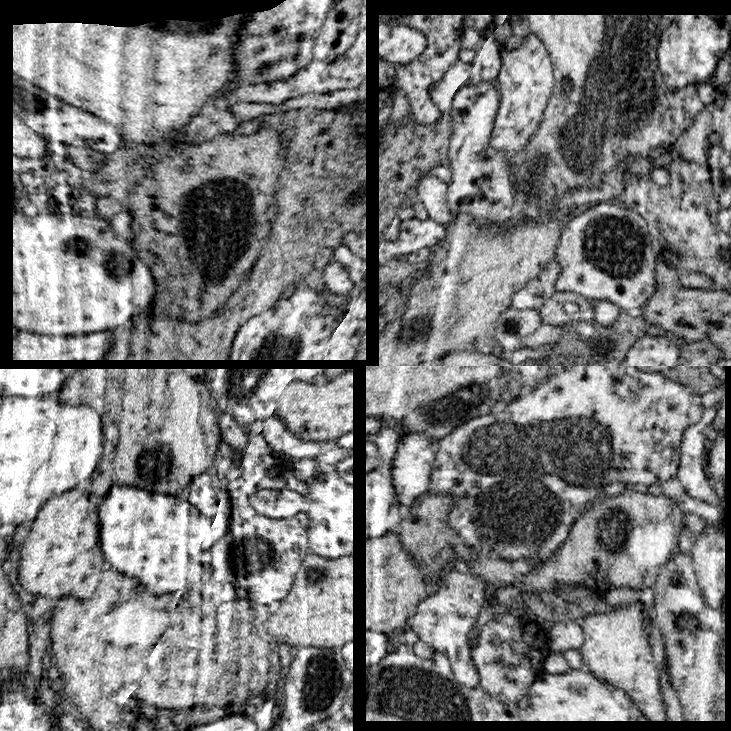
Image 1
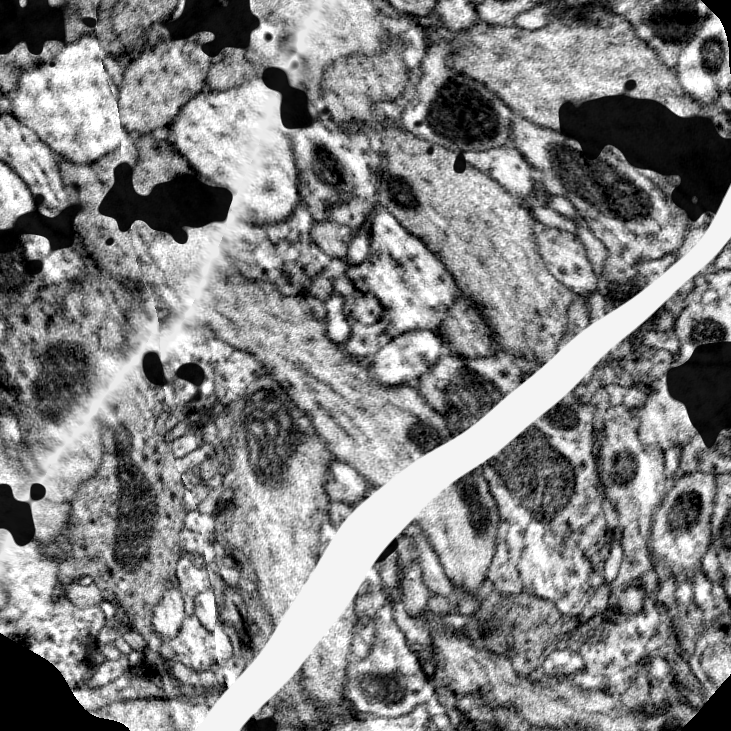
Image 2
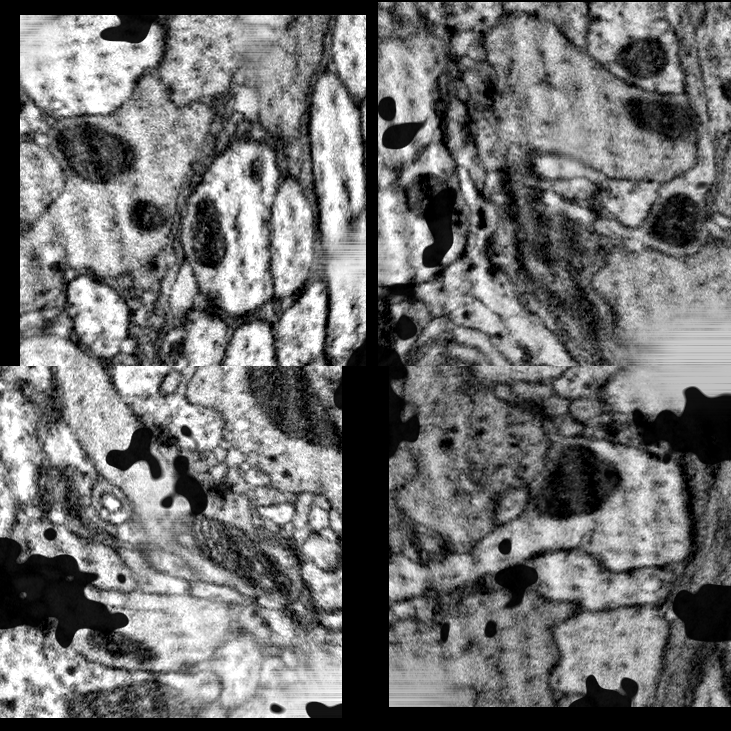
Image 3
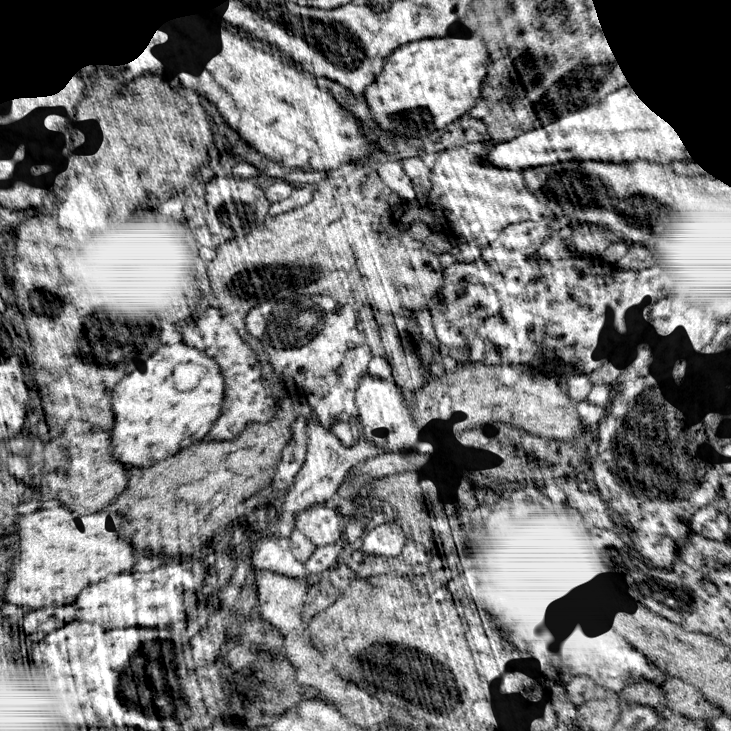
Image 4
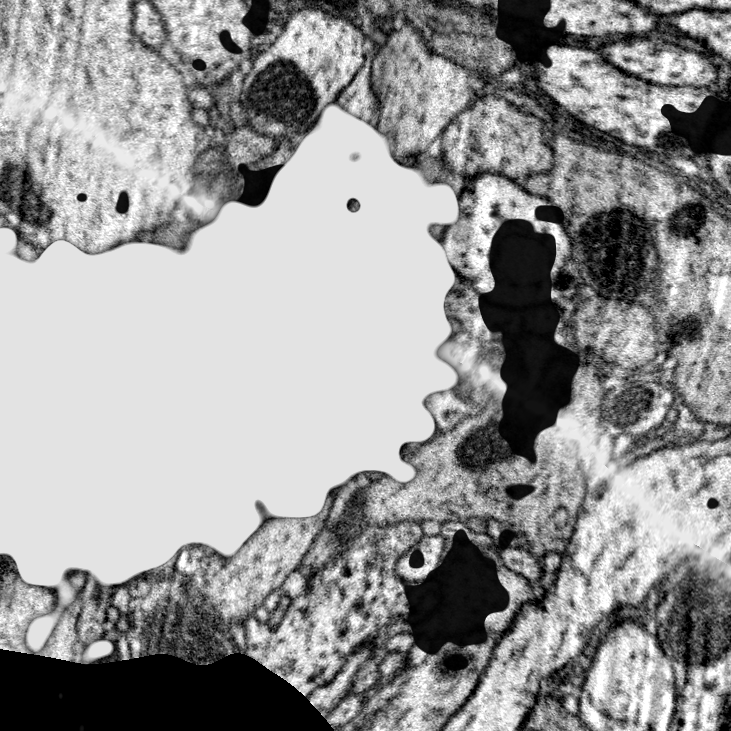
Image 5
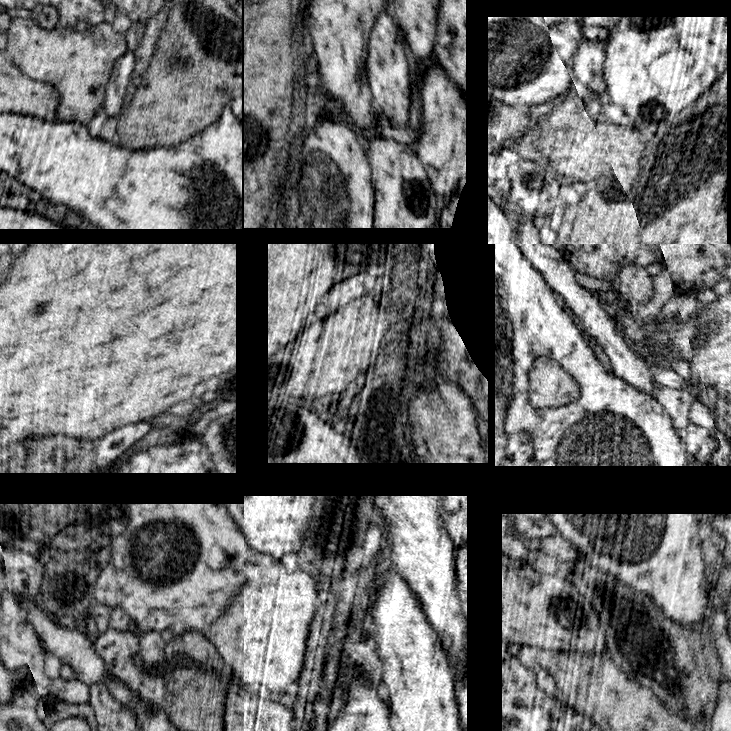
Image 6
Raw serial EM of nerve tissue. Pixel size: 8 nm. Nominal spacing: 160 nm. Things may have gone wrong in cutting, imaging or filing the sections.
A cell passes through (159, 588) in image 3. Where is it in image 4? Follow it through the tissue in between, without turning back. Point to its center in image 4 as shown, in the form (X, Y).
(385, 419)

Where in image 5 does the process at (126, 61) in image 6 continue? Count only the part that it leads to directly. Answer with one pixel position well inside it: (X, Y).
(520, 562)

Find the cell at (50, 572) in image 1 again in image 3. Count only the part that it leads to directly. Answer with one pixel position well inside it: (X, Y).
(206, 42)

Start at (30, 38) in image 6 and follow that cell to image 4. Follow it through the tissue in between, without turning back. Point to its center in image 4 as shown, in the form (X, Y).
(477, 198)

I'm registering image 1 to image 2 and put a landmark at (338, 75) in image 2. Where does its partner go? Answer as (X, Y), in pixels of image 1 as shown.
(236, 625)

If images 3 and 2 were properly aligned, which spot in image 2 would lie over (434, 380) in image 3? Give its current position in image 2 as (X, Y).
(60, 487)

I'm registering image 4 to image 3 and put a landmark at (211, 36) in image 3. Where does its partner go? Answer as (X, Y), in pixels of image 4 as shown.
(61, 483)

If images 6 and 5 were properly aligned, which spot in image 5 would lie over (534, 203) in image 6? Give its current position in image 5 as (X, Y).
(654, 410)

